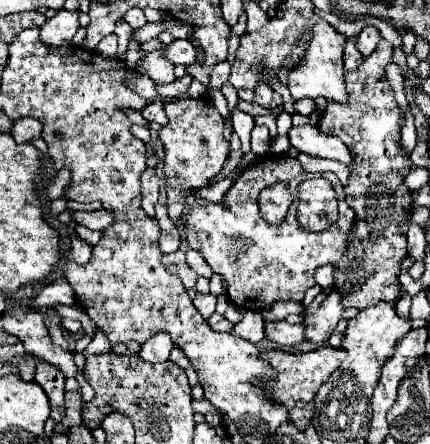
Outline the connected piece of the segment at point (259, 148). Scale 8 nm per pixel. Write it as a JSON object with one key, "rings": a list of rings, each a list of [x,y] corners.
{"rings":[[[255,127],[251,131],[251,149],[255,155],[267,155],[269,153],[269,145],[271,145],[271,137],[269,137],[269,129],[267,127]]]}

